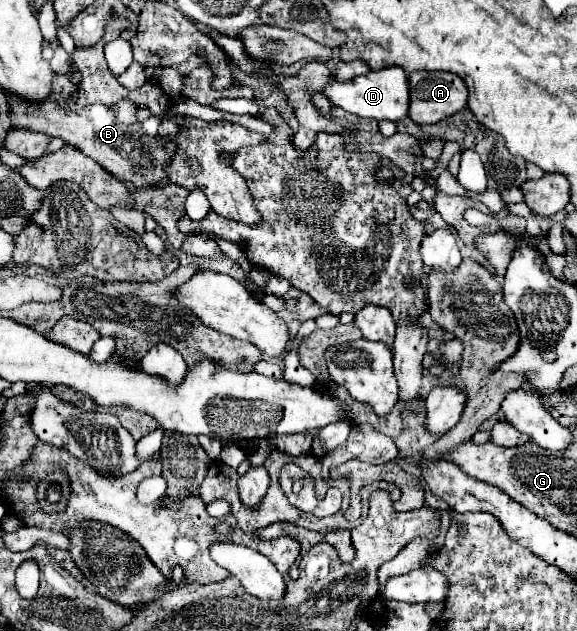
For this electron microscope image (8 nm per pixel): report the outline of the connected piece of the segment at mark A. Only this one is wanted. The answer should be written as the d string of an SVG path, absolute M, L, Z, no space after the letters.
M432 70L410 74L412 104L408 116L416 124L436 124L468 102L468 88L464 80L452 72Z

